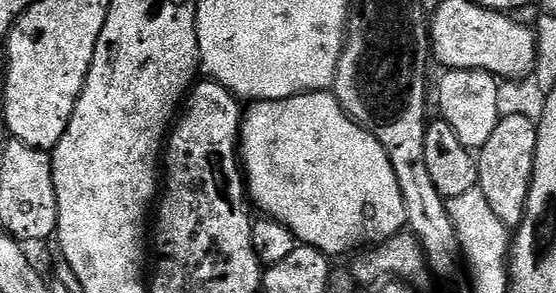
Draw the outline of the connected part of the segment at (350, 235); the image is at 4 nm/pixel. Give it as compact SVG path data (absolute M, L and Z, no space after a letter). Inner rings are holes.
M333 91L302 92L298 96L289 96L283 100L255 100L243 111L242 122L238 130L238 151L240 163L246 177L246 190L255 209L259 208L262 216L270 216L276 222L288 226L299 245L315 248L331 258L342 256L353 248L365 249L367 246L377 246L383 240L392 238L407 227L405 200L401 194L400 182L394 173L393 164L389 160L386 148L377 135L370 133L369 127L363 126L342 109Z

